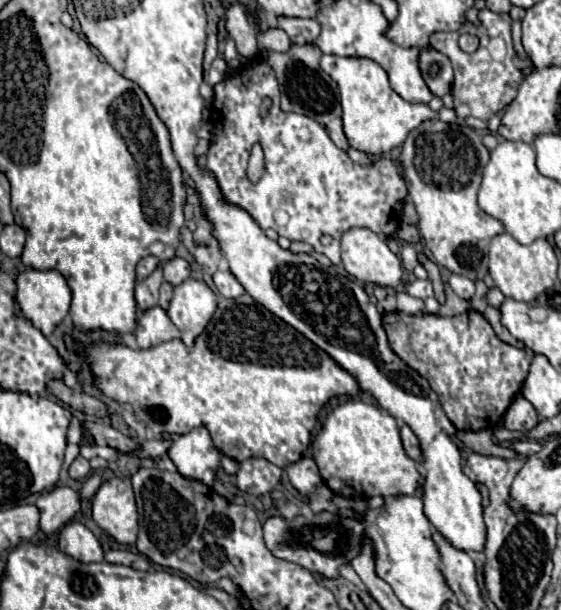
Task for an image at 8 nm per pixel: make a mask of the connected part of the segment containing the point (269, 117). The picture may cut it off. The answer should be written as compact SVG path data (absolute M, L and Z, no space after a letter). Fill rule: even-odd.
M262 57L250 59L240 71L226 77L224 81L212 85L214 101L212 101L212 125L214 137L206 155L204 171L210 173L224 195L224 199L236 207L248 211L248 215L260 225L260 229L274 229L280 237L290 241L304 241L314 245L316 251L322 251L320 237L330 235L332 241L332 263L340 263L340 237L344 231L352 227L366 227L374 231L380 239L390 239L398 225L402 203L406 197L406 183L398 173L396 165L388 159L378 159L370 167L362 167L348 159L348 153L338 149L332 139L328 137L326 129L320 127L314 119L298 113L284 113L280 109L280 89L276 73L272 71L270 63ZM270 99L270 109L262 115L262 101ZM254 143L260 143L264 149L264 175L252 183L248 179L248 159Z

